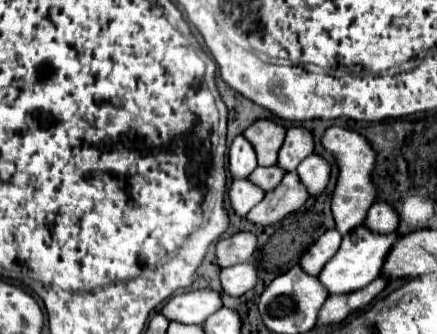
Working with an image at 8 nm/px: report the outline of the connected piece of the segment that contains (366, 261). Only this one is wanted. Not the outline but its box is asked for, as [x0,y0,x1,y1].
[319,225,399,295]

